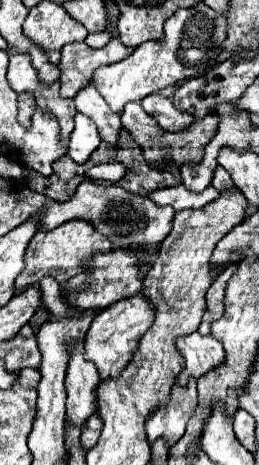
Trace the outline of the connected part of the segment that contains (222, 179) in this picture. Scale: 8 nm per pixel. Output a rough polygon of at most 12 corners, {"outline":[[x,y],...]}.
{"outline":[[223,167],[215,169],[211,187],[217,191],[233,187]]}

